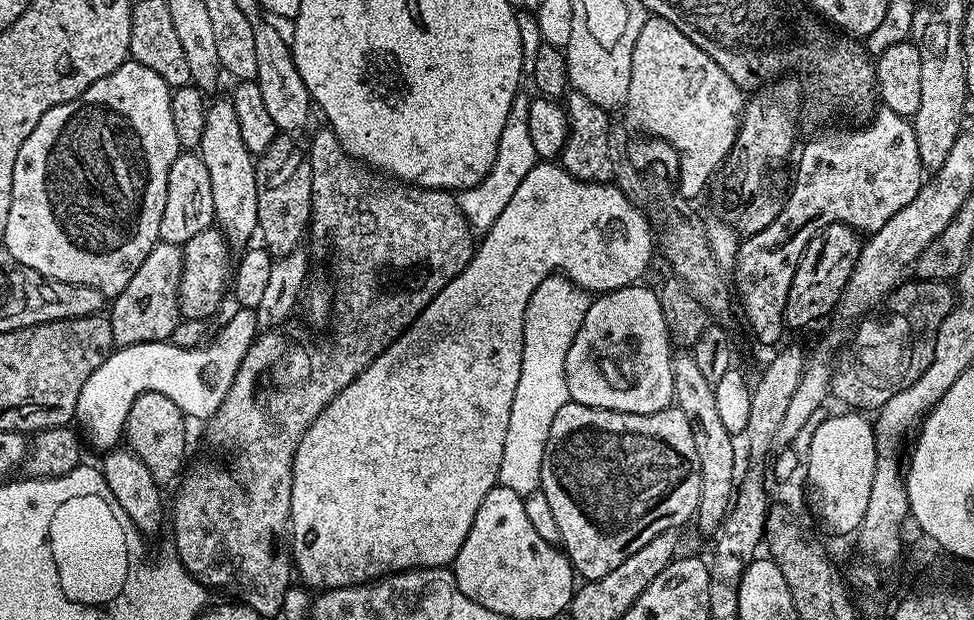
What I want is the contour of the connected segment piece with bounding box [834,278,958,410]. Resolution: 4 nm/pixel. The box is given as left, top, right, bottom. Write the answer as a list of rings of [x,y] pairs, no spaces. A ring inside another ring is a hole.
[[[912,278],[897,286],[890,296],[890,303],[892,302],[892,308],[896,313],[885,320],[861,319],[850,343],[843,349],[844,357],[841,358],[840,365],[836,364],[834,368],[835,398],[837,396],[844,406],[852,410],[878,410],[886,402],[890,402],[894,394],[913,384],[927,370],[928,363],[934,358],[934,342],[938,338],[938,330],[957,299],[955,287],[946,280]],[[900,312],[912,312],[912,324]]]

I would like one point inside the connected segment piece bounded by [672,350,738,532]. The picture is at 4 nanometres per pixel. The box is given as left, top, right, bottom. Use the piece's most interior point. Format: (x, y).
(693, 393)

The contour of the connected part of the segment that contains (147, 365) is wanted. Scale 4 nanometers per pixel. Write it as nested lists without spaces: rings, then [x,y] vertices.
[[[237,307],[235,311],[236,313],[221,326],[220,333],[212,341],[209,339],[197,348],[183,349],[167,340],[159,340],[131,344],[125,348],[117,347],[113,350],[102,362],[102,366],[98,366],[98,370],[94,370],[90,378],[86,378],[86,383],[82,386],[82,394],[78,394],[74,420],[77,425],[80,423],[84,427],[82,436],[86,444],[88,439],[89,446],[97,448],[100,454],[107,454],[116,448],[124,435],[126,418],[130,414],[130,406],[134,406],[134,398],[138,398],[138,394],[147,392],[166,394],[166,398],[170,398],[170,402],[174,402],[174,406],[178,406],[178,410],[182,410],[185,417],[192,419],[193,416],[196,420],[211,421],[212,415],[222,404],[222,398],[226,396],[226,390],[230,390],[230,382],[234,380],[234,374],[238,374],[238,366],[242,366],[242,358],[246,358],[246,350],[250,350],[258,335],[255,311],[242,307]]]

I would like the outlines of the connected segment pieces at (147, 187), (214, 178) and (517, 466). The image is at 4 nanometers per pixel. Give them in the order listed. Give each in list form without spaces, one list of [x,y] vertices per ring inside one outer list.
[[[128,59],[114,74],[106,74],[106,78],[98,78],[82,93],[77,100],[54,106],[46,110],[38,118],[38,126],[30,130],[29,136],[22,142],[22,150],[18,150],[18,162],[14,162],[14,182],[12,183],[12,201],[10,214],[6,214],[6,230],[2,233],[3,247],[22,266],[30,266],[30,270],[38,270],[47,280],[70,282],[82,286],[94,286],[106,298],[114,298],[126,290],[130,278],[138,274],[138,266],[146,262],[146,254],[160,240],[162,226],[162,209],[166,207],[166,186],[170,166],[174,163],[182,149],[178,142],[178,134],[174,134],[174,117],[170,114],[170,98],[172,93],[166,82],[133,59]]]
[[[231,99],[216,100],[207,105],[202,126],[202,138],[198,155],[206,162],[206,170],[210,173],[210,194],[214,194],[215,223],[224,233],[228,247],[232,250],[244,250],[253,243],[252,235],[258,232],[258,182],[256,181],[256,160],[250,150],[246,150],[246,142],[242,142],[242,134],[238,131],[238,118],[234,115]]]
[[[563,274],[546,277],[542,286],[534,290],[526,306],[520,346],[520,373],[518,390],[514,390],[514,406],[510,406],[510,426],[506,429],[506,446],[502,446],[499,487],[514,490],[526,497],[540,487],[542,454],[546,438],[550,438],[550,425],[562,406],[570,403],[566,386],[566,350],[574,342],[574,334],[586,318],[590,303],[589,293],[579,288]]]

